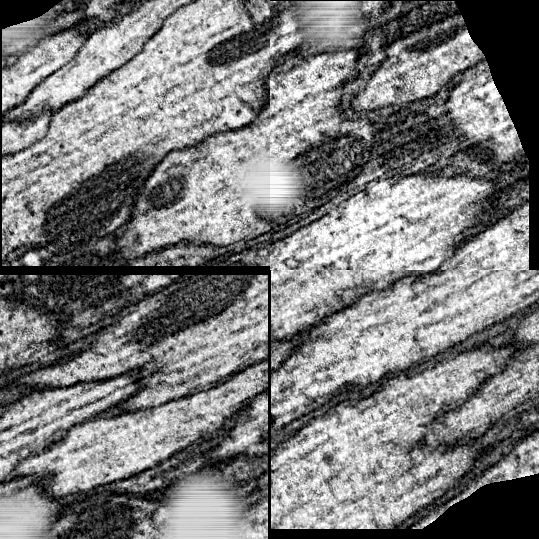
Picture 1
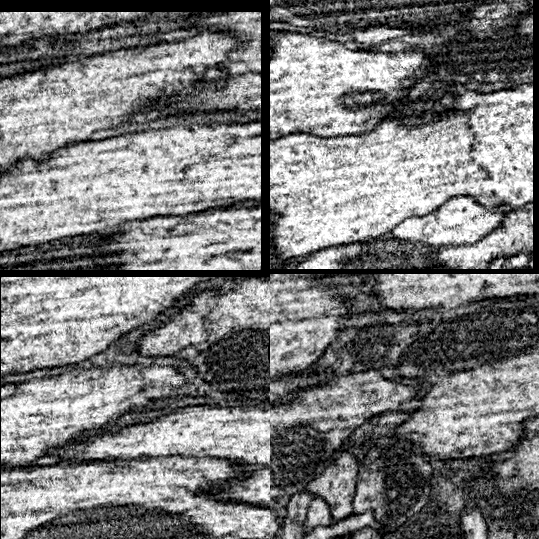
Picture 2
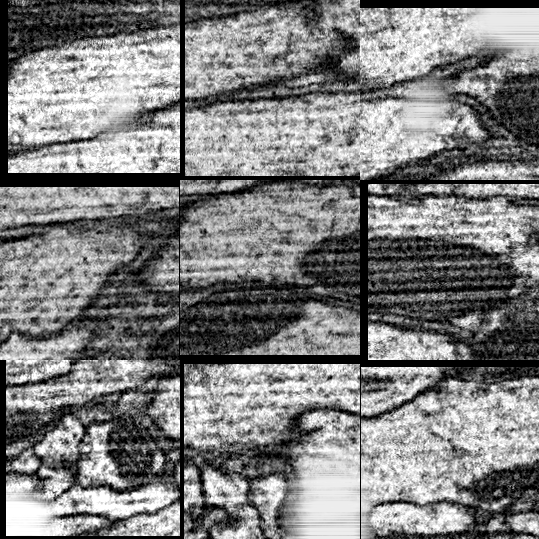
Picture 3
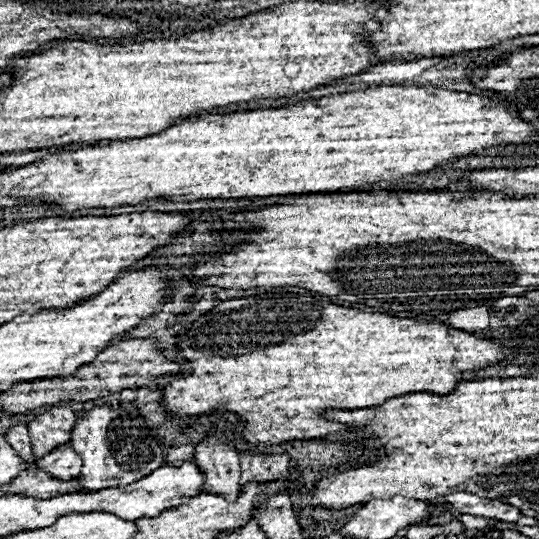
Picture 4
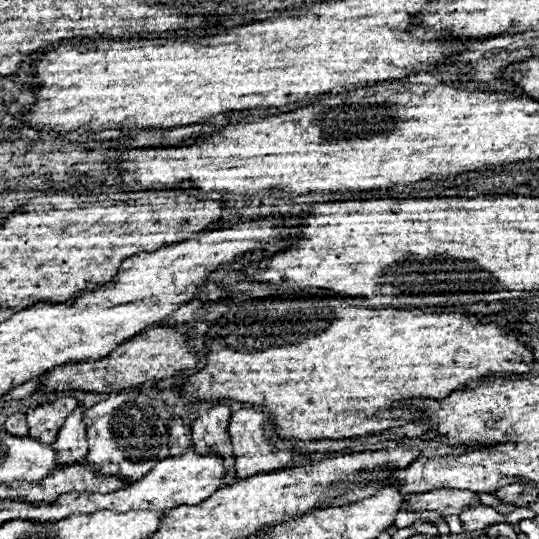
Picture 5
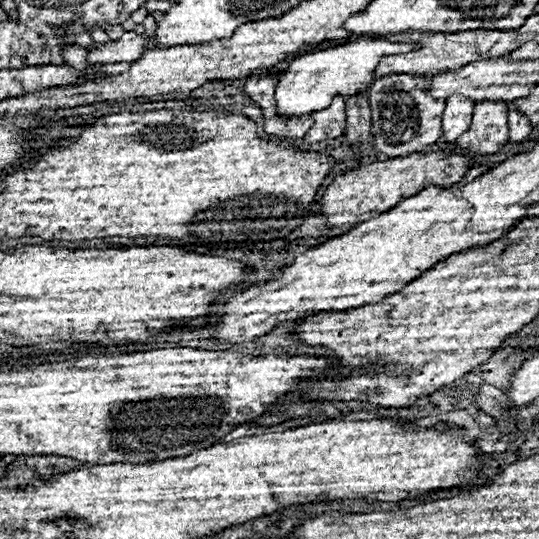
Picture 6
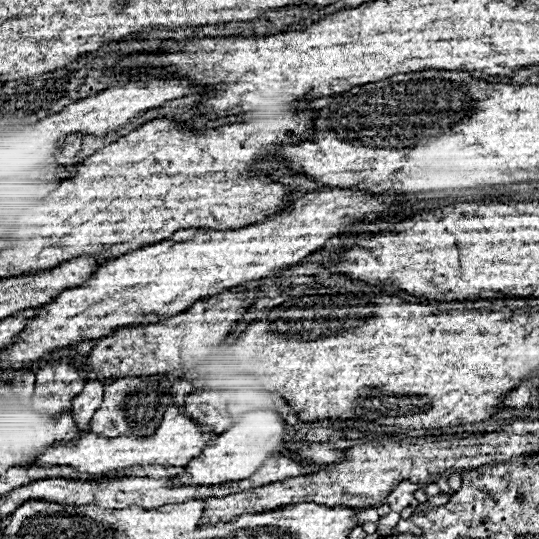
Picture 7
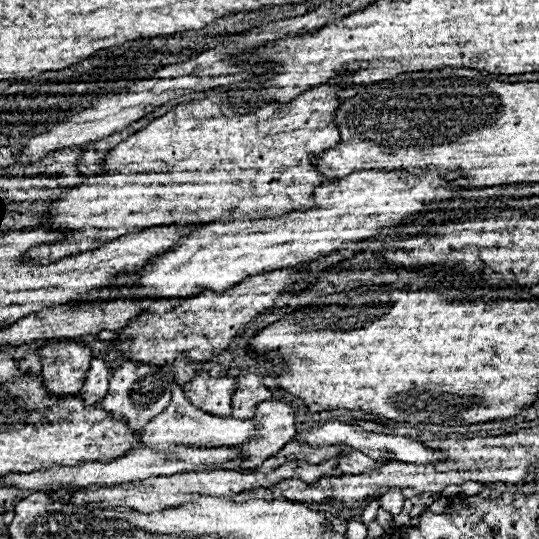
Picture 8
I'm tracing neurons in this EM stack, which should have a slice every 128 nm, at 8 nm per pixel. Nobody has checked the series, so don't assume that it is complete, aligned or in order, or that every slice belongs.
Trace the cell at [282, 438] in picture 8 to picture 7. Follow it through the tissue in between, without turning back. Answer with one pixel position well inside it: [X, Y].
[237, 455]

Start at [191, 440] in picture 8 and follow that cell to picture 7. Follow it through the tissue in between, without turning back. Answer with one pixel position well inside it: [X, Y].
[178, 439]

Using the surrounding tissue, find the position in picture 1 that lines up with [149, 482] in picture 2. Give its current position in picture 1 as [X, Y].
[149, 384]

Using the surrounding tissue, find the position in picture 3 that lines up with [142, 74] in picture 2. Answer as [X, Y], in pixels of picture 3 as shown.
[172, 48]

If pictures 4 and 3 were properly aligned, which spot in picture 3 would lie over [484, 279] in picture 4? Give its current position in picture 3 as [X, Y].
[493, 283]

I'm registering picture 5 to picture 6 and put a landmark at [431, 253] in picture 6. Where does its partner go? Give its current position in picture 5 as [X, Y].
[108, 284]

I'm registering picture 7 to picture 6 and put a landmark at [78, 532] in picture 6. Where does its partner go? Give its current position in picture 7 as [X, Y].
[465, 10]

